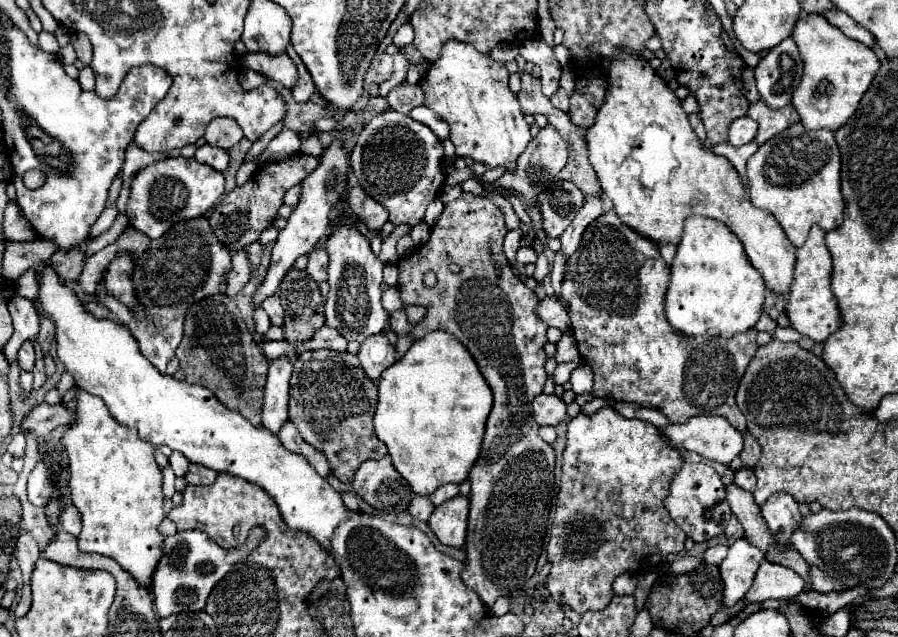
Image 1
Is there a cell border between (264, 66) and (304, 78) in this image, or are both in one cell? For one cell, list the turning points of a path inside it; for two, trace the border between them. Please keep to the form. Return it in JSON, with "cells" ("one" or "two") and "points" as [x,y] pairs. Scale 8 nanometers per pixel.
{"cells":"two","points":[[287,52],[288,55],[291,57],[291,60],[295,63],[295,66],[298,70],[297,83],[293,86],[293,89],[291,89]]}

